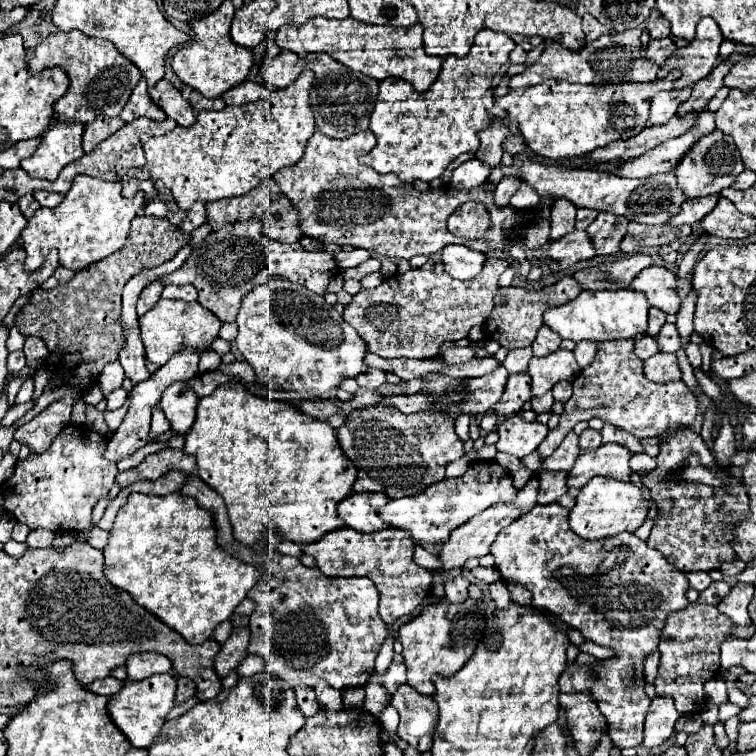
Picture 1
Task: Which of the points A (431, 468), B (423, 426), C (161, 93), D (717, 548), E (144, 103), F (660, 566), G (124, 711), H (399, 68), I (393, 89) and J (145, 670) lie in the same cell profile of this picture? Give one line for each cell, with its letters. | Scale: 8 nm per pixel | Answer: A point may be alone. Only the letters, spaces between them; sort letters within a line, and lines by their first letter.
A B
C
D
E
F
G
H
I
J

